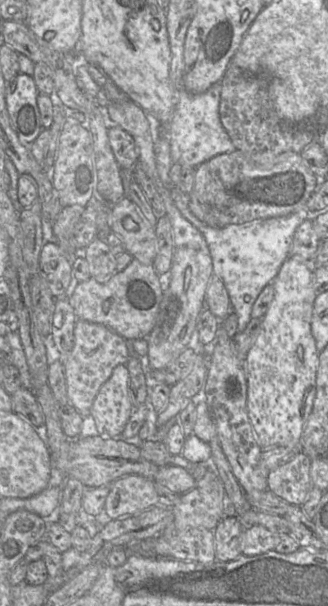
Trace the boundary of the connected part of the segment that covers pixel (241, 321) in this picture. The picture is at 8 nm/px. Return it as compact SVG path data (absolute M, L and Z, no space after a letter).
M160 135L154 144L157 171L166 189L170 190L174 205L182 216L204 236L213 264L213 274L224 283L228 292L232 312L238 317L237 331L246 329L251 320L252 306L264 287L272 283L283 262L290 256L293 235L297 227L311 216L307 206L283 217L254 220L243 224L213 227L200 221L189 209L189 195L172 186L169 176L171 146L166 135Z

